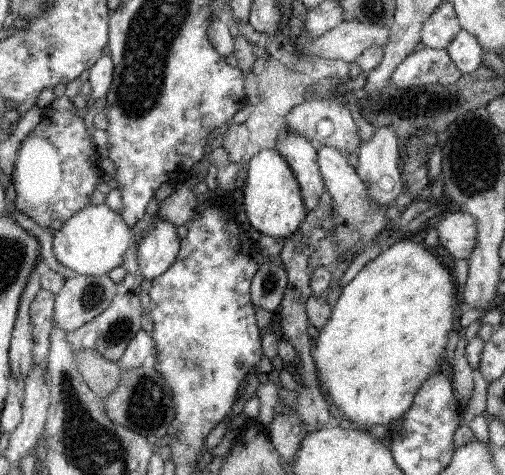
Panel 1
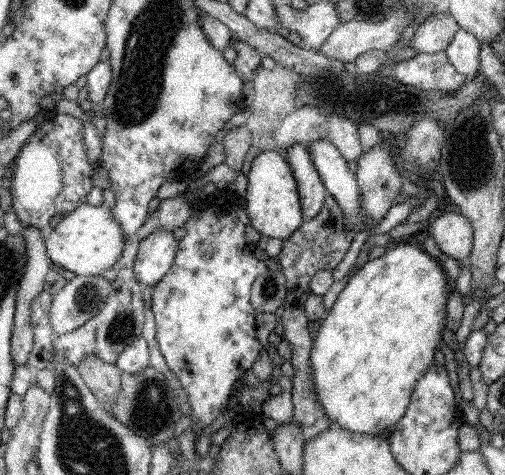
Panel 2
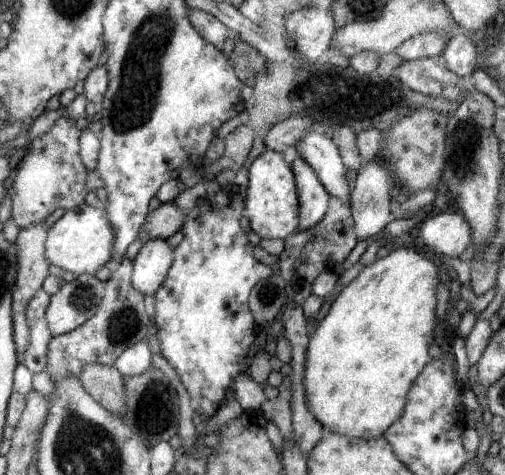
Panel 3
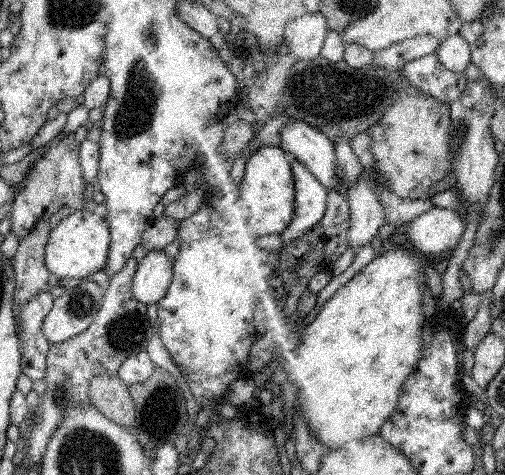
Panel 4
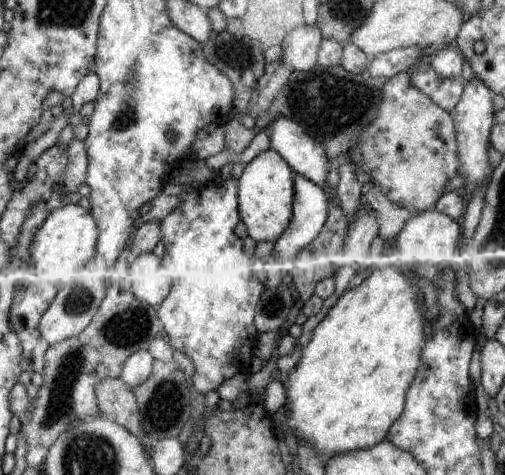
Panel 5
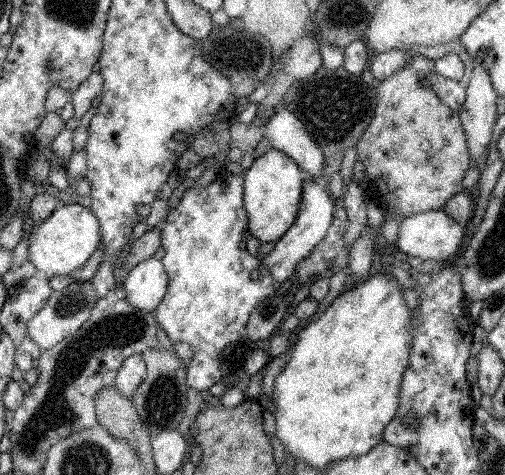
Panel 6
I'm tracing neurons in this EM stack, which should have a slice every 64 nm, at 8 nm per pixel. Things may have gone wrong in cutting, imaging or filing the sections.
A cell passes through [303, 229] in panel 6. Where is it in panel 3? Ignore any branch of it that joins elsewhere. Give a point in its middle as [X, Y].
[313, 199]

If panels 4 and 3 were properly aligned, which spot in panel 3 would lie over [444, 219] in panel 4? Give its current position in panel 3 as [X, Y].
[447, 224]

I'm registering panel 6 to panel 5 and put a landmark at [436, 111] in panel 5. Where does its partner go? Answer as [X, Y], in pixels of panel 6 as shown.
[441, 111]

